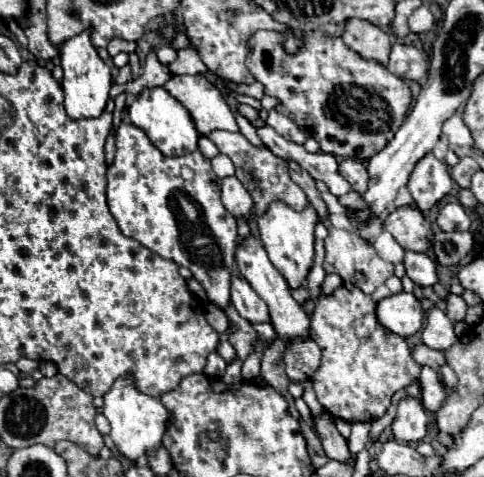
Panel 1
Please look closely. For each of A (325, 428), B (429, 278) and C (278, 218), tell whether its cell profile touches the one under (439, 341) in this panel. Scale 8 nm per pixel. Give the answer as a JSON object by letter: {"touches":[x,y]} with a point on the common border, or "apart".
{"A":"apart","B":"apart","C":"apart"}

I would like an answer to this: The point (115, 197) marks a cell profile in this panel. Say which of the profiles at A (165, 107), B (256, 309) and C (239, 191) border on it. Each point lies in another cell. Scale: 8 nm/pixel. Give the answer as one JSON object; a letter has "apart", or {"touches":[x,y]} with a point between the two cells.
{"A":{"touches":[156,146]},"B":{"touches":[230,289]},"C":{"touches":[223,204]}}

